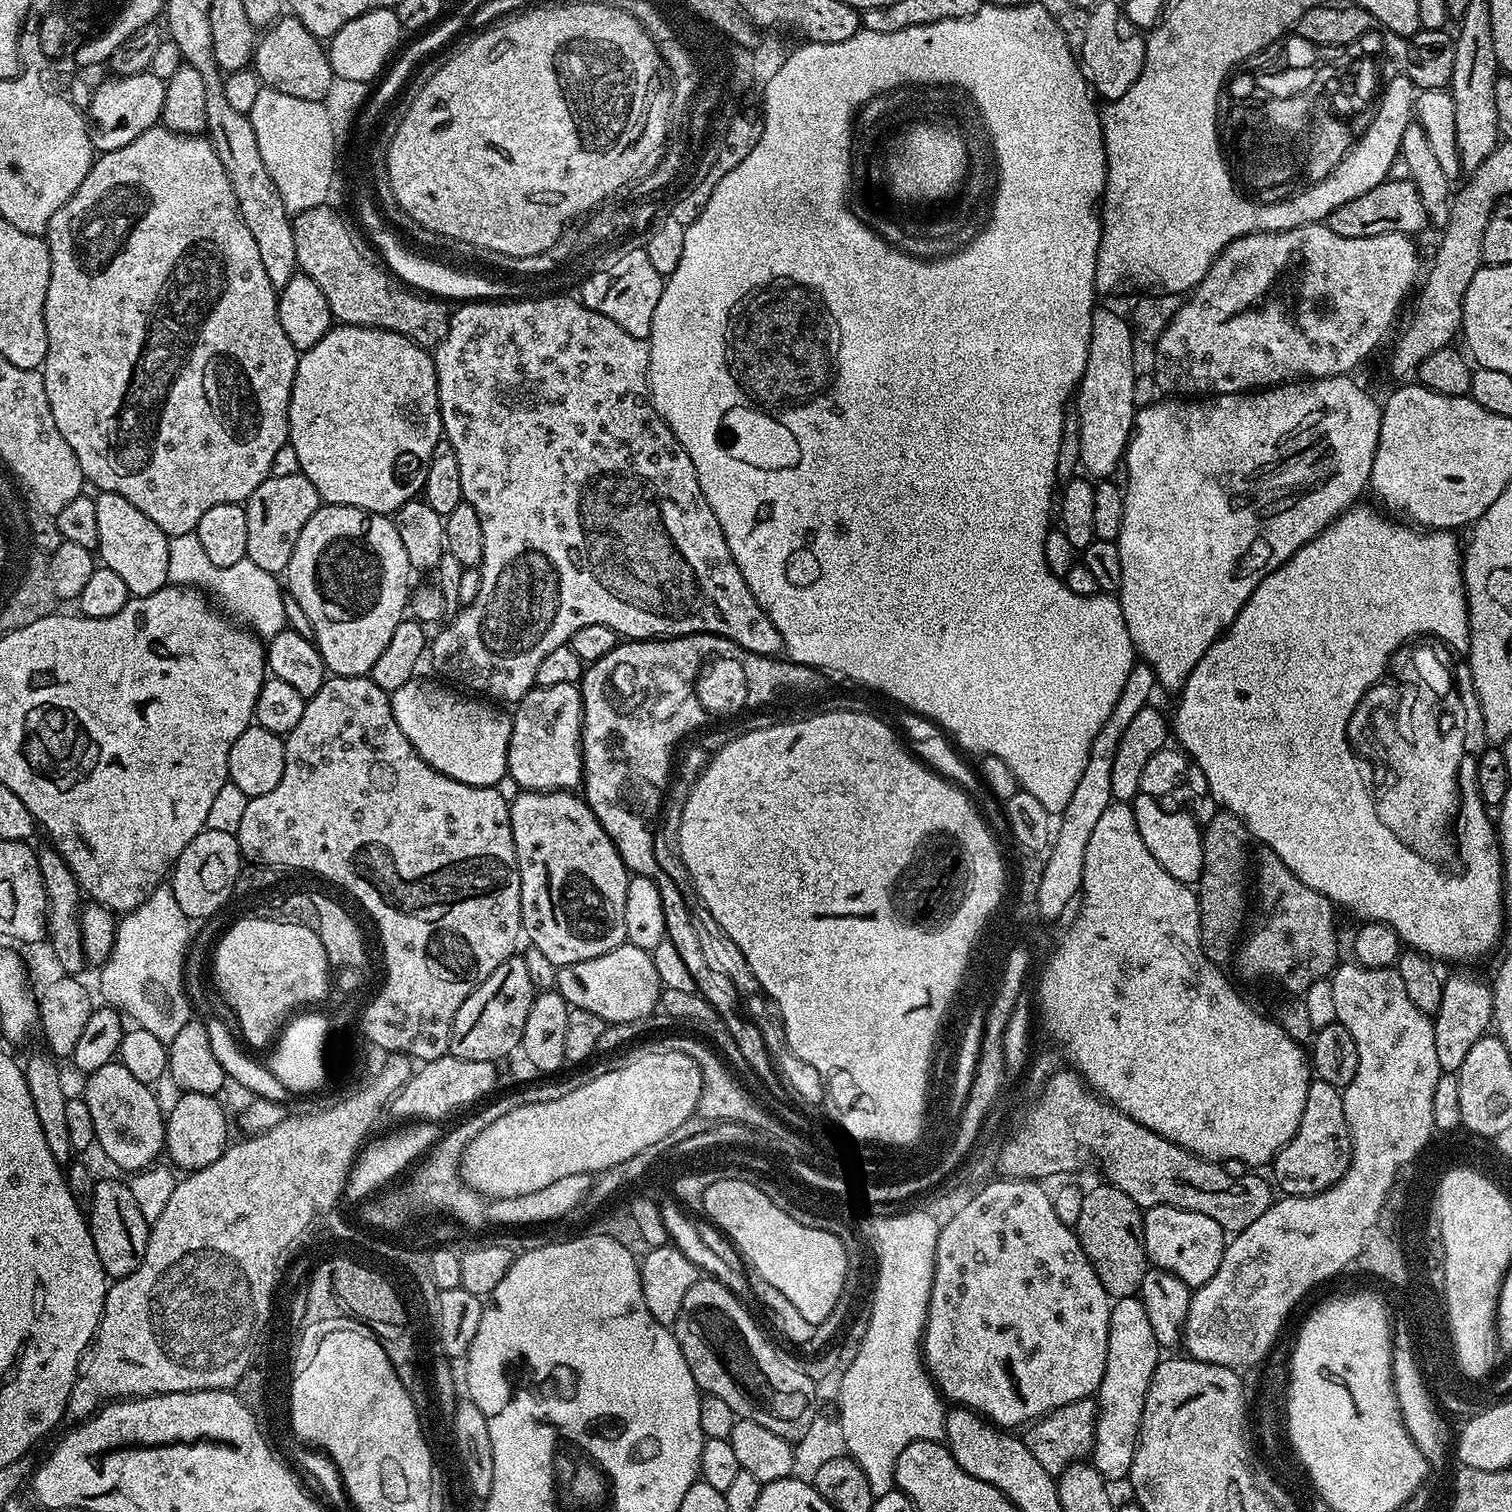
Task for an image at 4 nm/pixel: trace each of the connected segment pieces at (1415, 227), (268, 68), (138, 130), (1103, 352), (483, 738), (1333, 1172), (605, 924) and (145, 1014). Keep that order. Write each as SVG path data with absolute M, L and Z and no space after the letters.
M1389 178L1382 181L1374 186L1374 190L1366 190L1366 194L1354 198L1354 202L1338 206L1338 210L1329 214L1326 223L1330 230L1334 230L1334 234L1342 234L1342 238L1366 238L1387 232L1417 234L1416 232L1422 231L1424 227L1428 228L1430 224L1418 190L1407 178Z
M291 14L281 15L280 19L257 39L256 51L252 53L252 64L254 71L260 75L263 87L278 90L278 94L291 94L293 98L323 101L333 80L328 50L321 37L310 34L310 30L302 26L300 19Z
M152 72L111 79L94 88L86 113L92 134L92 147L100 154L130 146L138 134L146 134L146 130L161 123L160 115L164 109L165 81L154 78Z
M1103 306L1092 313L1092 337L1086 358L1086 370L1074 396L1081 418L1081 469L1092 478L1108 478L1121 467L1132 423L1136 420L1136 352L1132 349L1132 325L1116 312Z
M413 678L410 682L406 682L406 686L398 686L398 690L396 692L391 693L390 699L392 702L392 709L394 710L394 718L398 722L398 726L402 726L402 734L406 734L406 738L410 738L410 742L414 746L414 750L416 751L417 754L420 755L420 757L423 758L427 762L427 764L432 767L434 770L438 770L442 774L446 774L450 778L454 778L458 782L466 782L470 786L482 786L483 788L490 788L493 787L500 778L505 776L508 770L508 743L510 742L510 734L512 733L512 717L509 715L509 713L506 711L505 713L503 712L502 709L503 707L497 706L495 703L489 702L487 699L484 698L477 698L475 695L472 694L465 694L463 691L460 690L453 690L451 687L445 686L443 683L440 684L431 684L430 681L428 680L420 680L421 678Z
M1313 1079L1308 1085L1302 1122L1271 1165L1270 1171L1276 1175L1275 1187L1286 1196L1313 1196L1334 1186L1346 1174L1351 1161L1352 1135L1348 1133L1341 1089Z
M565 790L562 792L525 792L521 791L520 796L510 804L512 813L510 822L512 823L512 837L516 847L516 861L520 871L520 922L522 932L525 937L530 939L531 947L542 950L546 958L557 966L573 964L574 962L586 962L586 958L598 958L610 950L614 950L619 944L626 940L626 890L630 873L628 867L622 862L614 842L602 830L598 818L588 808L588 801L581 798L575 791Z
M160 885L150 894L146 902L140 904L134 911L125 913L117 923L115 944L110 956L99 969L101 972L98 984L103 998L101 1001L125 1017L130 1016L137 1027L149 1031L154 1038L168 1045L194 1014L185 991L186 957L191 941L192 922L182 913L171 887Z

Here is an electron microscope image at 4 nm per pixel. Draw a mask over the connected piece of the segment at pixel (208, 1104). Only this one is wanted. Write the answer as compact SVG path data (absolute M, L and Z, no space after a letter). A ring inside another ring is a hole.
M185 1092L177 1095L176 1105L166 1112L164 1146L169 1156L185 1173L197 1172L219 1158L230 1143L228 1137L229 1113L216 1096Z

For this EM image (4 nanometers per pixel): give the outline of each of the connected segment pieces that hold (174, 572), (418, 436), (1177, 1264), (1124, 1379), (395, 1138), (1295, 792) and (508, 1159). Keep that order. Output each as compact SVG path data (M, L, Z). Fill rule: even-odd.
M195 532L178 534L169 539L170 570L168 579L176 586L195 586L205 593L217 596L224 603L223 611L231 614L241 625L247 626L257 637L271 638L281 632L287 625L286 613L283 610L282 584L273 573L254 566L254 562L244 559L234 562L234 566L214 566L198 542Z
M337 323L328 329L328 333L314 346L299 353L300 361L294 374L294 386L292 397L288 407L288 443L294 446L298 453L300 471L310 482L314 482L314 490L318 490L321 501L326 504L345 504L361 508L367 512L378 512L381 514L394 514L404 503L413 499L414 492L411 492L406 485L400 484L396 477L396 463L403 456L417 456L421 462L432 459L438 442L444 436L444 423L440 417L440 403L438 402L438 378L436 377L436 362L433 353L421 344L416 344L410 338L406 338L397 332L382 330L381 328L367 328L366 326L354 326L353 324Z
M1163 1204L1144 1212L1144 1241L1146 1254L1155 1267L1182 1278L1182 1282L1195 1290L1214 1278L1214 1270L1222 1262L1226 1233L1214 1218L1206 1218L1206 1214Z
M1136 1296L1115 1301L1110 1310L1106 1370L1098 1389L1096 1437L1090 1453L1092 1467L1104 1476L1105 1481L1123 1481L1129 1475L1139 1438L1147 1387L1150 1386L1151 1376L1161 1359L1162 1349L1154 1338L1154 1329L1150 1327L1146 1306L1142 1306Z
M415 1120L399 1125L398 1129L376 1138L371 1137L362 1146L355 1162L352 1164L351 1174L344 1187L343 1201L367 1201L377 1195L392 1183L395 1183L404 1173L407 1173L446 1133L445 1127L434 1120Z
M1357 503L1346 509L1320 535L1298 549L1281 568L1276 568L1269 576L1262 578L1262 582L1258 582L1254 594L1250 594L1238 618L1234 618L1232 625L1224 631L1224 635L1209 646L1198 666L1194 666L1194 670L1184 681L1184 687L1179 689L1180 701L1176 704L1176 717L1171 717L1170 728L1174 733L1174 740L1192 755L1191 763L1197 764L1202 774L1206 774L1211 799L1216 799L1221 809L1234 813L1245 824L1249 833L1255 839L1257 836L1263 847L1278 854L1278 858L1282 858L1288 869L1302 882L1306 882L1310 890L1318 890L1318 894L1322 894L1341 909L1349 908L1354 915L1361 916L1359 918L1361 921L1389 924L1409 949L1425 952L1433 961L1476 960L1487 952L1495 953L1504 935L1502 861L1498 832L1489 813L1485 811L1480 815L1480 886L1478 886L1478 874L1476 874L1478 854L1472 854L1472 860L1462 860L1460 876L1455 876L1452 872L1443 872L1427 855L1414 854L1413 849L1396 839L1390 826L1386 826L1384 819L1378 814L1373 793L1370 788L1368 792L1367 786L1364 785L1364 776L1360 773L1359 762L1356 761L1357 753L1348 739L1348 723L1358 702L1374 684L1379 684L1385 679L1384 671L1388 668L1388 659L1407 640L1412 642L1416 640L1415 636L1422 636L1418 638L1431 638L1441 645L1449 644L1460 654L1467 653L1470 646L1470 622L1468 596L1464 592L1462 544L1461 541L1460 544L1456 541L1455 531L1417 530L1407 523L1389 518L1383 511L1375 512L1370 505L1363 503Z
M653 1050L630 1061L625 1068L613 1067L612 1072L603 1074L593 1083L581 1086L563 1098L519 1106L498 1118L470 1142L461 1158L460 1174L464 1182L481 1195L500 1199L518 1198L546 1190L546 1186L570 1174L604 1171L607 1167L633 1158L639 1151L646 1150L646 1146L663 1145L671 1132L678 1131L698 1112L703 1092L702 1070L694 1058L681 1052Z

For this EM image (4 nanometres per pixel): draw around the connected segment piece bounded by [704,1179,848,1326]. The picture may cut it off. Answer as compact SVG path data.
M751 1179L725 1180L706 1192L706 1217L713 1220L749 1260L751 1271L778 1286L790 1303L813 1326L830 1317L843 1293L848 1264L846 1250L827 1227L810 1227L784 1213Z

